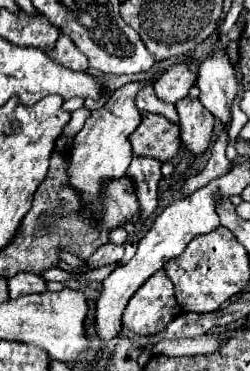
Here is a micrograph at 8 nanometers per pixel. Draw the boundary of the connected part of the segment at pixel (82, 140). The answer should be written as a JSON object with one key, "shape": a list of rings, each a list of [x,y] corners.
{"shape":[[[154,72],[154,74],[146,76],[144,80],[128,82],[122,88],[114,90],[114,94],[108,98],[108,102],[100,110],[94,110],[88,116],[84,128],[74,136],[72,162],[70,162],[68,174],[70,174],[70,184],[84,194],[86,212],[100,210],[102,202],[98,198],[98,192],[100,192],[100,184],[104,180],[120,178],[120,176],[126,174],[130,160],[132,160],[132,144],[128,142],[128,138],[138,128],[140,118],[142,118],[140,110],[134,104],[138,88],[142,88],[142,84],[154,84],[160,74],[162,72]]]}

